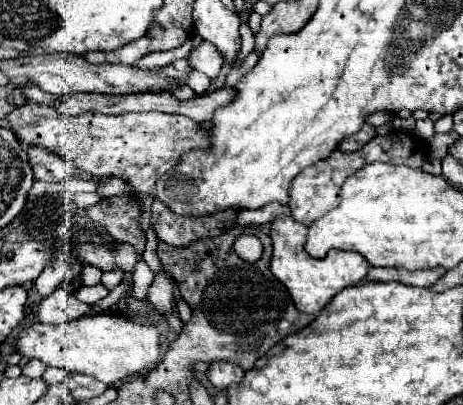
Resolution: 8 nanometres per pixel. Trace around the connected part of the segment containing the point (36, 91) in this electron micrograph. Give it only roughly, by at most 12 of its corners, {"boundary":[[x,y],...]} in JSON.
{"boundary":[[24,85],[24,95],[30,101],[54,105],[54,97],[44,93],[38,85]]}

